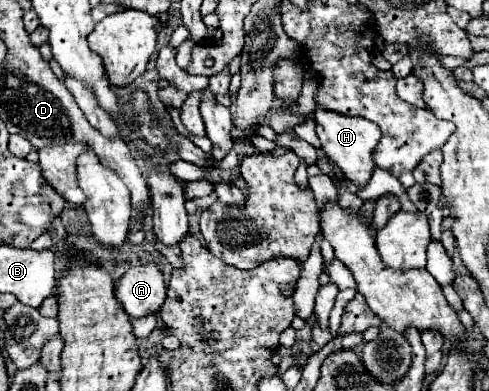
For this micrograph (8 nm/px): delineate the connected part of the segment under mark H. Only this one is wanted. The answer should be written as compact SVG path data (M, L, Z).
M316 109L316 133L320 137L322 149L328 155L330 161L334 161L344 177L354 183L358 189L364 189L376 169L372 153L380 141L380 129L378 125L374 125L372 121L366 121L362 117L346 117L340 113L332 113L332 111L324 111L324 109Z

